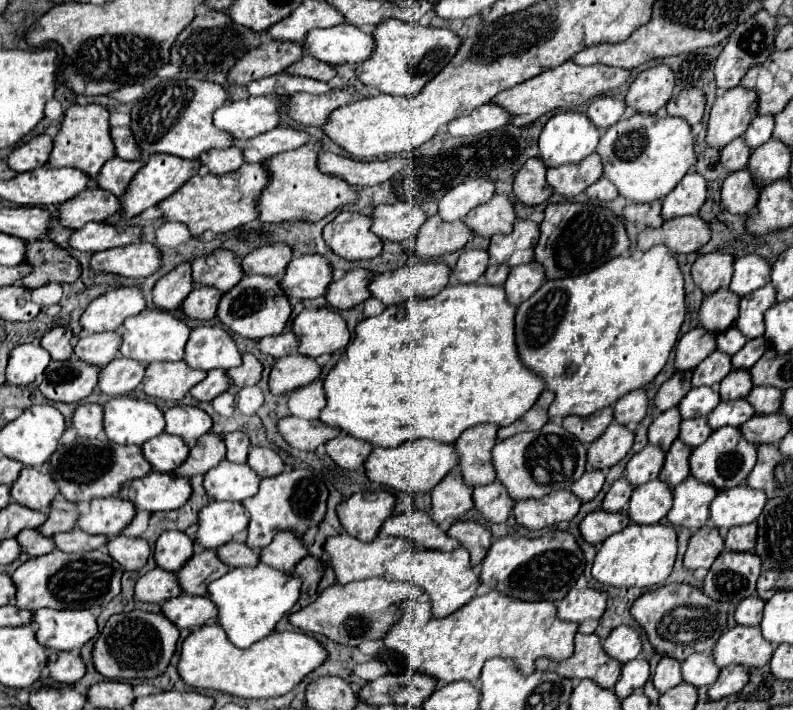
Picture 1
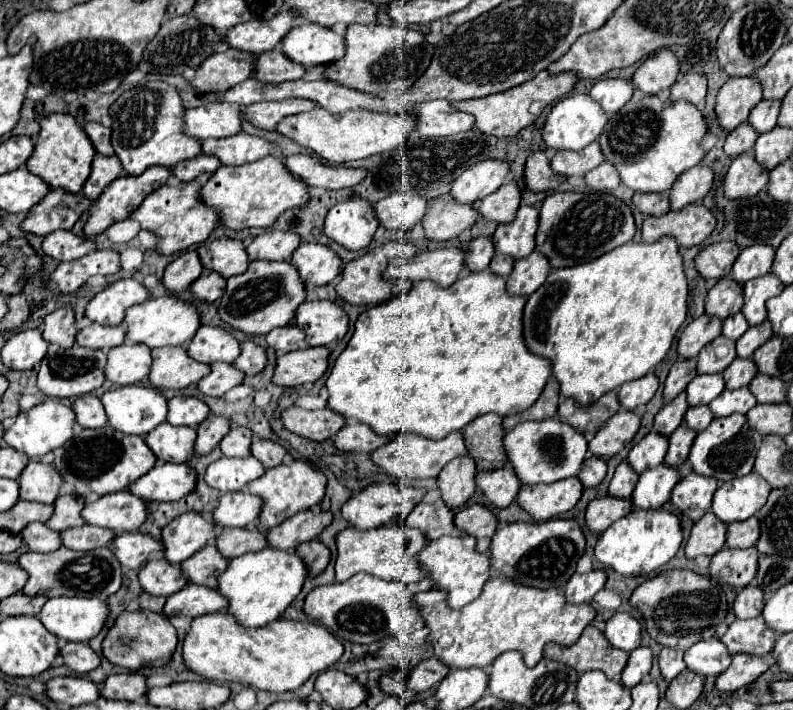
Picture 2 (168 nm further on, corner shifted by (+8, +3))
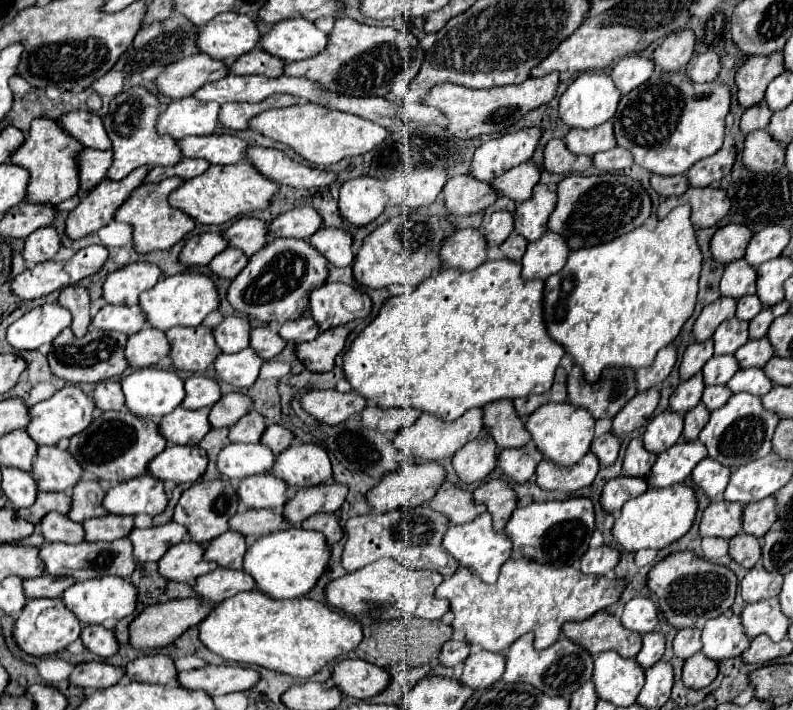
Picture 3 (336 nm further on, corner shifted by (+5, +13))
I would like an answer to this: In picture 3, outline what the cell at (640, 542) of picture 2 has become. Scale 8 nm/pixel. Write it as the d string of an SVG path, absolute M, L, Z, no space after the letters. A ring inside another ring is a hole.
M679 483L675 487L665 487L663 491L647 489L645 495L629 499L623 505L611 533L623 551L629 551L629 553L635 553L639 549L659 551L675 543L677 539L681 539L691 529L695 511L697 511L697 499L689 485Z

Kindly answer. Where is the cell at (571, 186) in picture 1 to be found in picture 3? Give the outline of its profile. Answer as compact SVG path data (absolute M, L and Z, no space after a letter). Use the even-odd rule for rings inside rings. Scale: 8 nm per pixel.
M603 123L591 131L569 131L565 135L565 145L575 155L595 155L599 151L609 151L615 147L611 123Z

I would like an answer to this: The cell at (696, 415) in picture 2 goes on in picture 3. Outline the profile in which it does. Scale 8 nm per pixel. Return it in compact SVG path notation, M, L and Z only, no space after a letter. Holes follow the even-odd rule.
M719 385L719 387L705 387L703 391L703 397L701 397L701 403L705 405L707 411L715 411L719 407L723 407L731 397L731 391L727 391L725 385Z

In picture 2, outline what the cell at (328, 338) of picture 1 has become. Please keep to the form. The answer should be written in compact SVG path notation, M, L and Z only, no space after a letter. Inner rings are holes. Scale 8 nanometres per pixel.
M306 301L296 311L296 325L306 333L306 343L310 347L326 347L340 341L348 333L348 315L334 301Z

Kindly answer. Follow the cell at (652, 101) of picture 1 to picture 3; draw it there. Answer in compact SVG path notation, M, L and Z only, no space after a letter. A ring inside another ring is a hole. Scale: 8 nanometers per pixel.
M689 29L673 33L653 51L653 63L661 67L661 71L665 73L681 71L693 55L693 45L695 37L691 35Z

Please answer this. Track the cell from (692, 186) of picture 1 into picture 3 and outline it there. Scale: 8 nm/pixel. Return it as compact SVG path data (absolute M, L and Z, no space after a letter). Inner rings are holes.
M723 147L715 155L697 161L685 173L685 177L687 177L691 187L709 187L715 181L721 181L727 175L727 171L731 171L733 161L735 161L735 149Z

